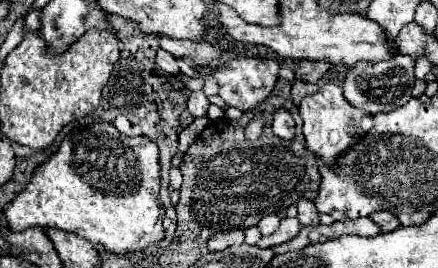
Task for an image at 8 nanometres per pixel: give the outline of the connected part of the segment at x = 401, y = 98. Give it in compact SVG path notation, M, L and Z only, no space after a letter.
M391 57L391 61L381 61L375 65L367 65L367 61L359 61L355 69L345 71L343 79L343 95L349 105L365 109L367 113L379 111L395 111L411 99L411 89L415 85L415 59L413 57Z

